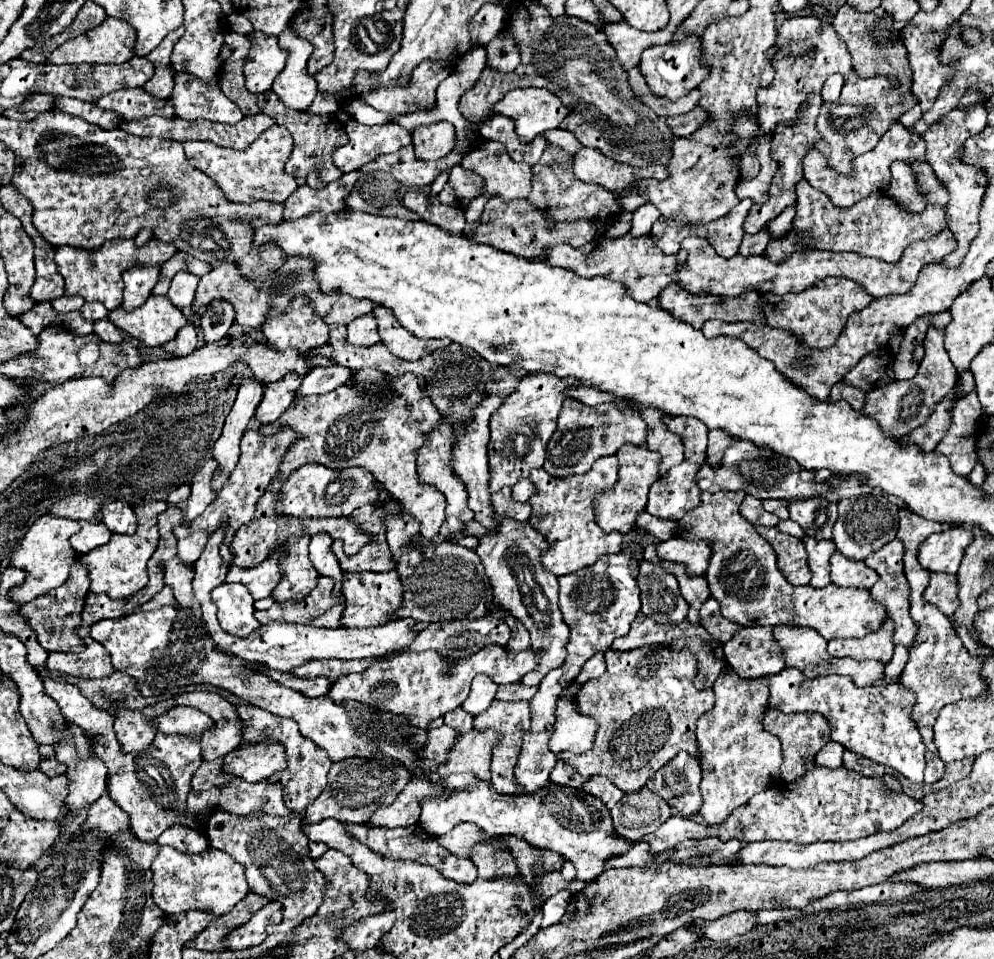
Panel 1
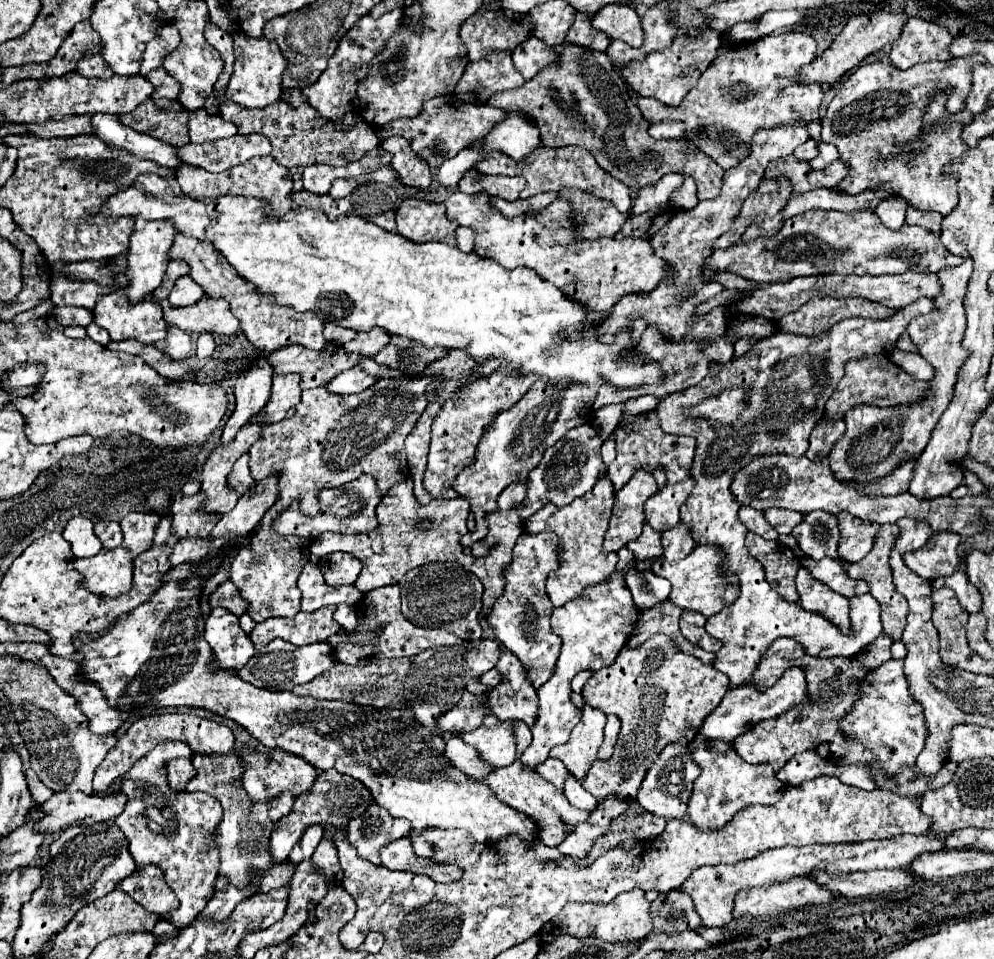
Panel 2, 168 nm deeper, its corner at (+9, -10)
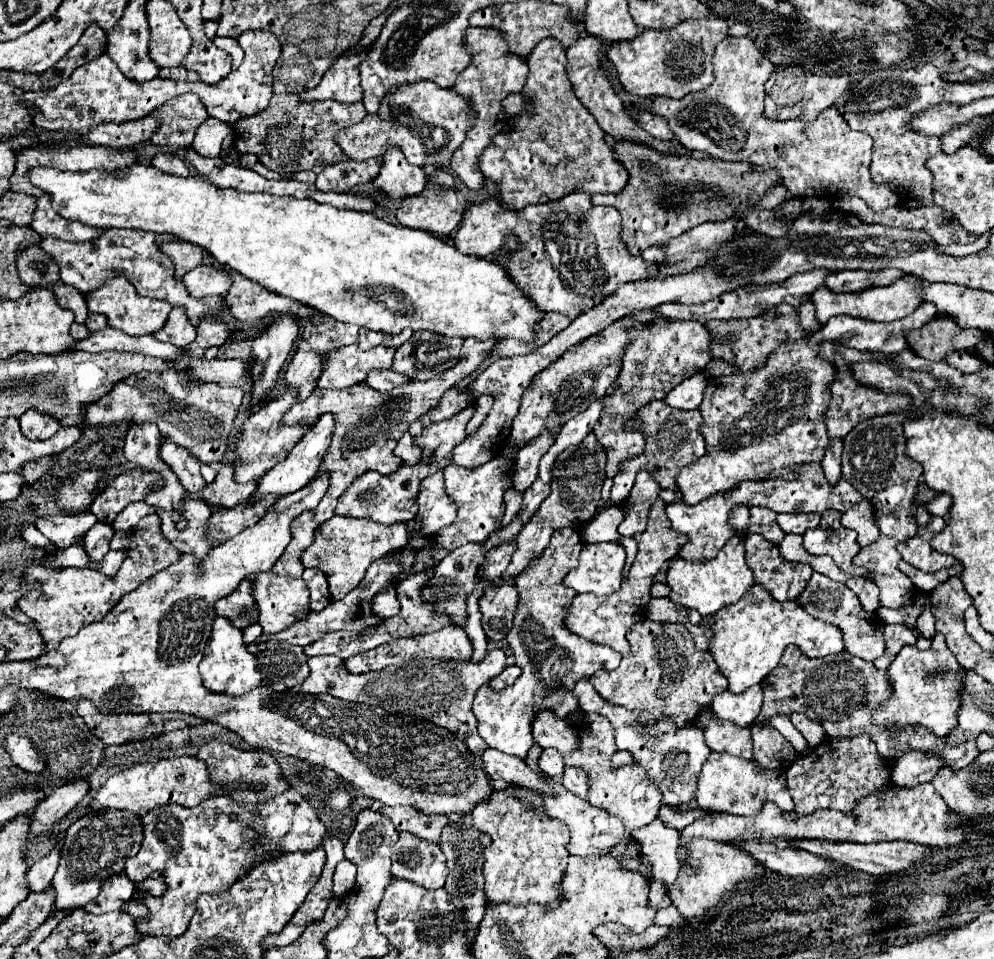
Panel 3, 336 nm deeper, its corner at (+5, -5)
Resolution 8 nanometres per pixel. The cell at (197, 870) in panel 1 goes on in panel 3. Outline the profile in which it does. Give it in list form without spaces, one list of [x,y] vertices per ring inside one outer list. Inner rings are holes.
[[[142,880],[142,884],[136,884],[136,888],[146,888],[146,892],[152,896],[162,896],[162,892],[166,892],[166,884],[162,884],[162,880]]]

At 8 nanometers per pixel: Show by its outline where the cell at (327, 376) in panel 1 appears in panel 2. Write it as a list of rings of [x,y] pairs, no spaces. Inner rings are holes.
[[[354,367],[354,369],[334,377],[334,381],[330,381],[330,385],[326,385],[326,389],[330,389],[332,393],[352,395],[352,393],[362,393],[364,389],[372,387],[376,381],[378,381],[376,375],[370,375],[370,373]]]

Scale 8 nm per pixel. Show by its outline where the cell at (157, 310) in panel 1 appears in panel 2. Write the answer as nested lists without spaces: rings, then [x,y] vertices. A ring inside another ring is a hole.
[[[122,291],[116,293],[108,293],[104,297],[98,297],[96,307],[94,307],[94,323],[102,325],[108,333],[112,341],[122,341],[122,339],[136,339],[142,341],[146,345],[160,341],[162,337],[166,337],[166,321],[162,317],[162,307],[150,299],[138,301],[136,305],[128,301],[128,297]]]

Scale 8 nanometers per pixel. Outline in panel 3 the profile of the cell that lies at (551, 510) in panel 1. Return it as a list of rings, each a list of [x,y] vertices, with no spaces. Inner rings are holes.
[[[618,542],[584,544],[578,560],[580,564],[566,574],[562,584],[578,594],[590,592],[596,596],[610,596],[620,588],[626,558]]]

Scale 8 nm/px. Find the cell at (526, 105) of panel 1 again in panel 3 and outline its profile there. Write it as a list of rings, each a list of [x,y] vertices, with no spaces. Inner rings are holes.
[[[422,80],[416,84],[408,84],[392,90],[384,96],[382,108],[376,114],[368,114],[362,122],[338,132],[336,142],[352,160],[368,160],[374,156],[382,156],[388,146],[396,144],[404,150],[410,164],[416,166],[448,166],[454,150],[466,138],[466,132],[474,126],[474,110],[470,110],[470,102],[458,92],[440,88],[430,80]],[[436,128],[444,130],[444,136],[438,140],[432,138]]]

